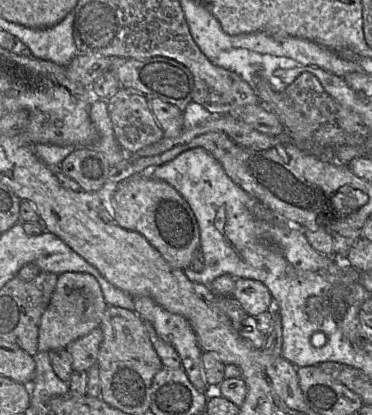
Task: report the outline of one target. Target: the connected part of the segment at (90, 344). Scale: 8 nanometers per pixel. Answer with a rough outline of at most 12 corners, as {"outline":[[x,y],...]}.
{"outline":[[97,327],[65,348],[73,371],[97,363],[102,330]]}

